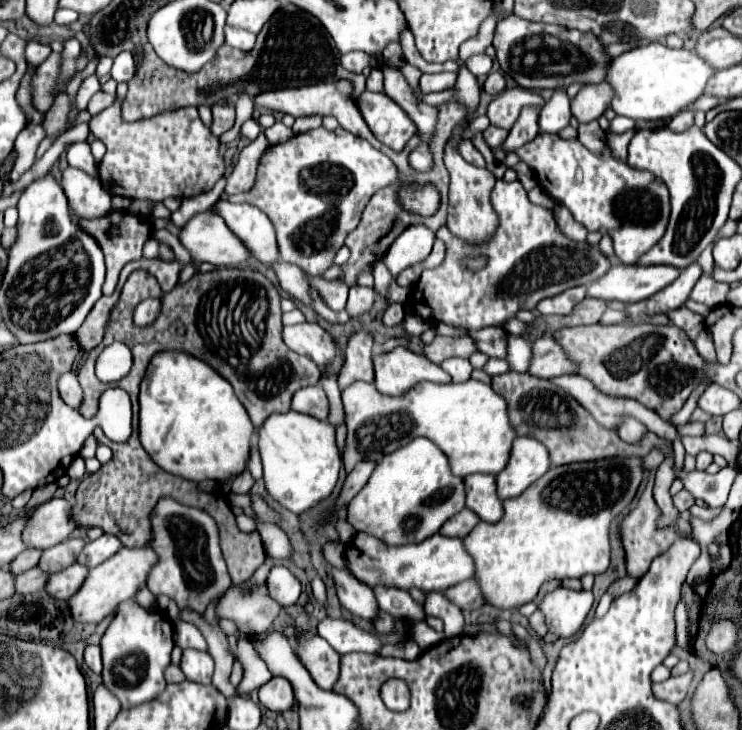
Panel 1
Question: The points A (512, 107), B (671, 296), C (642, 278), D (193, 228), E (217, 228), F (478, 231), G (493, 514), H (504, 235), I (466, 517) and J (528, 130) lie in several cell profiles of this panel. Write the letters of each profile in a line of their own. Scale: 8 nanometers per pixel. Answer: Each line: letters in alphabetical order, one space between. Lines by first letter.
A
B
C
D E
F
G
H
I
J

